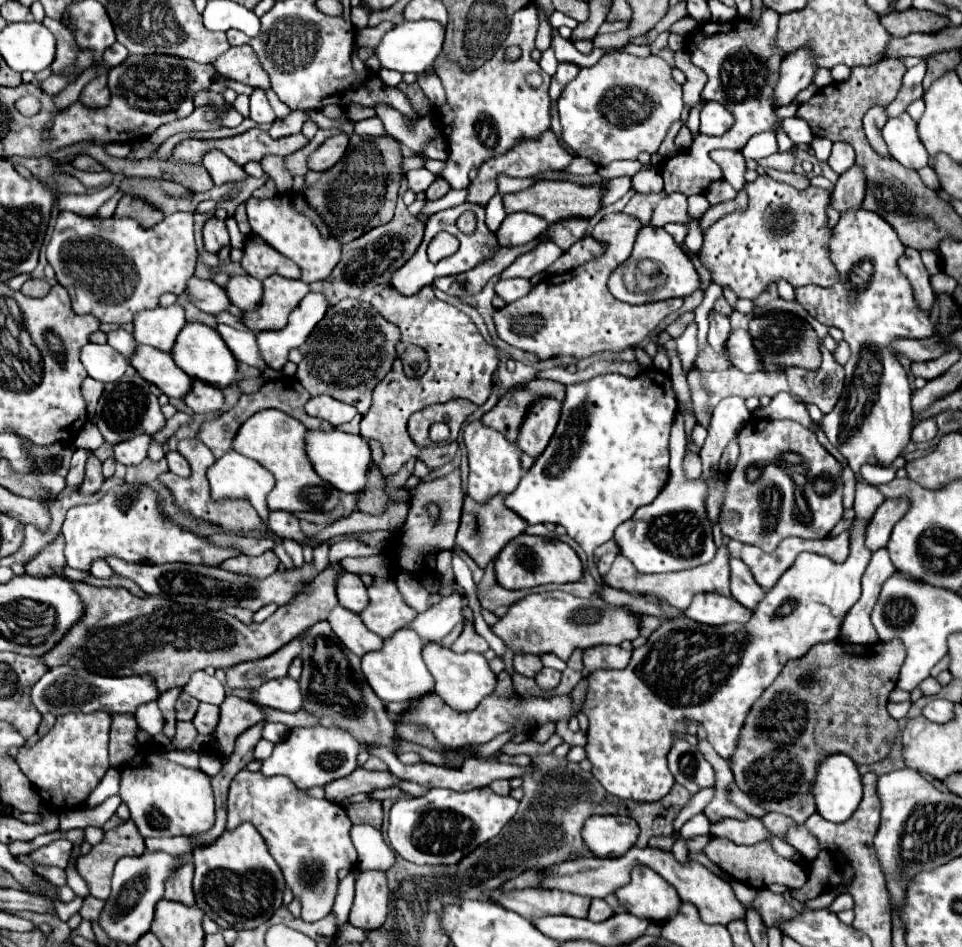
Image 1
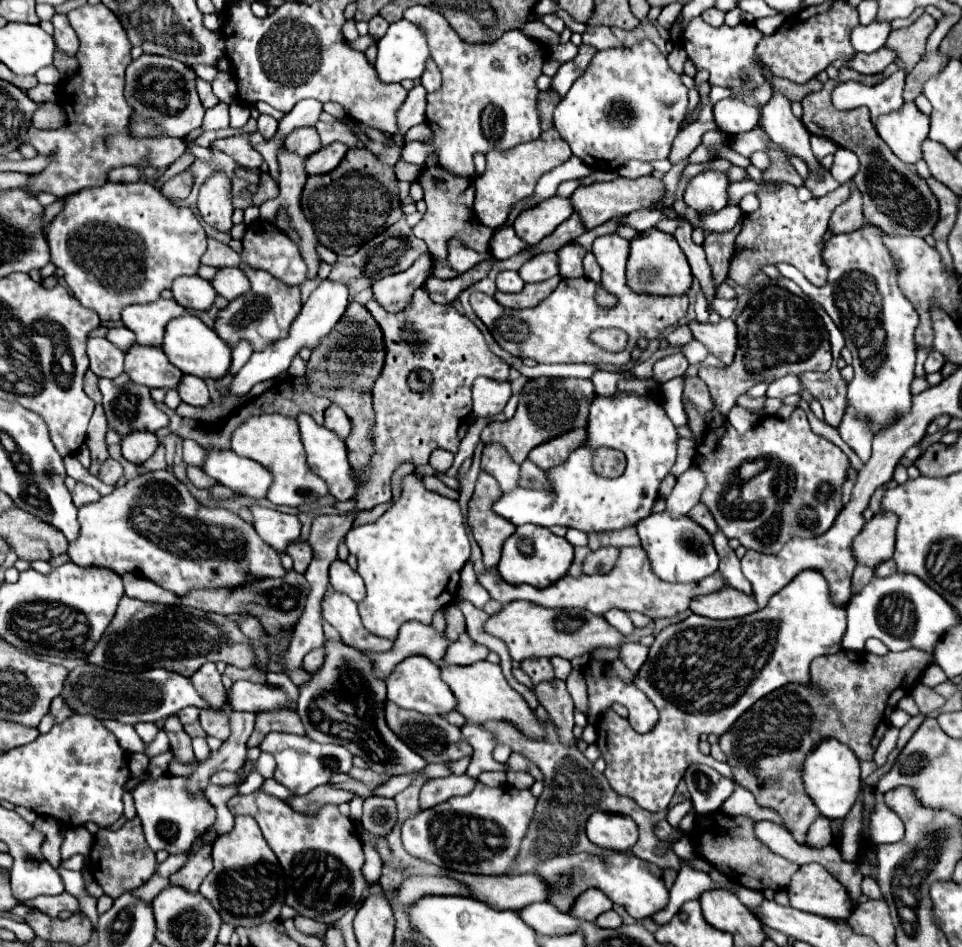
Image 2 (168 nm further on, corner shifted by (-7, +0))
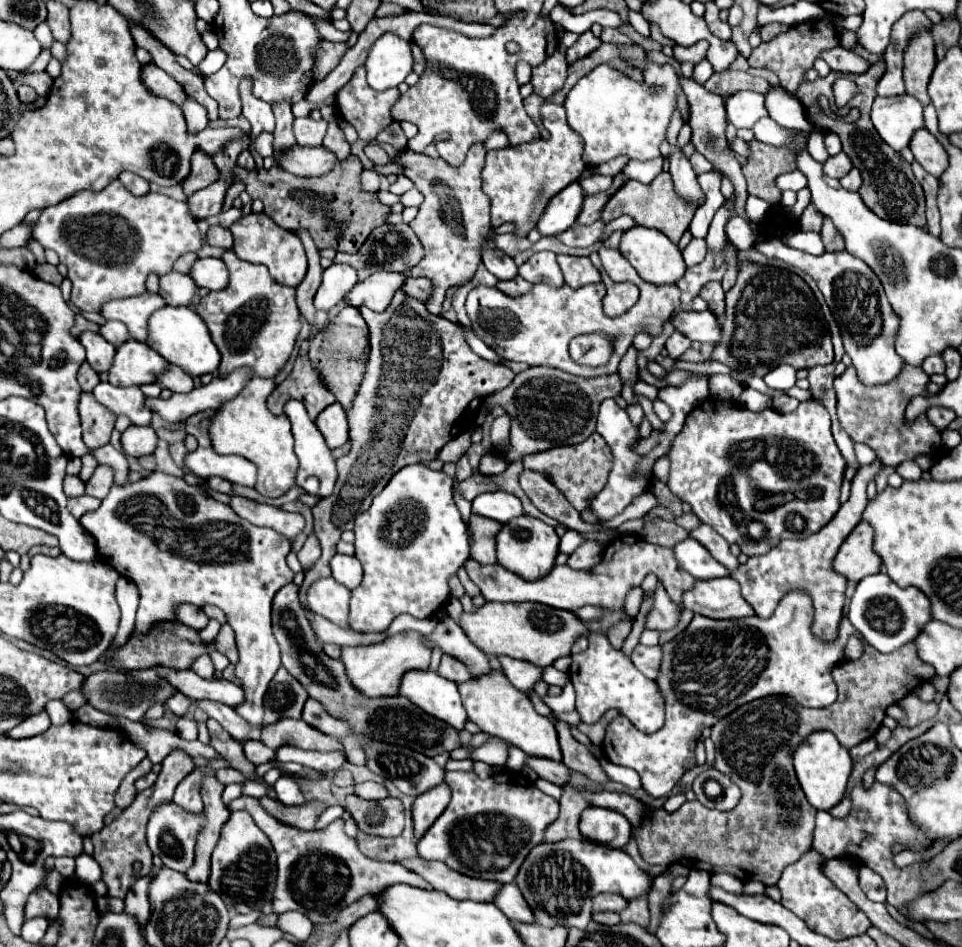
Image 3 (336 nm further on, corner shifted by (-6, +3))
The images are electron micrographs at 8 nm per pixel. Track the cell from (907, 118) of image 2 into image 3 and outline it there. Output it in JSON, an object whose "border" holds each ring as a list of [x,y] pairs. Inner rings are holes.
{"border":[[[907,93],[899,97],[875,97],[871,121],[879,137],[895,151],[901,151],[909,145],[911,135],[923,127],[923,105]]]}

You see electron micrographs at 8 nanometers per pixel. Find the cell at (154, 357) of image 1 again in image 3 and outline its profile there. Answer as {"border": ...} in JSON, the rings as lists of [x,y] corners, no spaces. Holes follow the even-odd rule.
{"border":[[[129,339],[117,347],[109,369],[109,383],[115,387],[145,385],[157,381],[167,361],[147,343]]]}

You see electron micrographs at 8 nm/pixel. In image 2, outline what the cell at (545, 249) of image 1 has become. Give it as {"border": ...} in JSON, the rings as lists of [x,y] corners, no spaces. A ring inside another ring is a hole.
{"border":[[[542,252],[530,258],[520,270],[520,278],[524,282],[542,282],[558,274],[558,254],[556,252]]]}

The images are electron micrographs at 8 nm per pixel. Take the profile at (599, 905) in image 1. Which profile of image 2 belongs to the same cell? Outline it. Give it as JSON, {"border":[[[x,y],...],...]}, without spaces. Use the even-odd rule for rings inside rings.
{"border":[[[608,910],[596,918],[596,924],[600,928],[618,928],[618,926],[622,926],[622,918],[614,910]]]}

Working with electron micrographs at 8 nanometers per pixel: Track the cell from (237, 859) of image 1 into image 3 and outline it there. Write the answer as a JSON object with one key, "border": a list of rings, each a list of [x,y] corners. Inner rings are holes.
{"border":[[[233,811],[221,829],[215,857],[211,857],[209,887],[219,893],[229,909],[235,909],[237,913],[249,913],[251,909],[263,909],[263,905],[273,899],[275,877],[277,861],[269,839],[247,815],[247,811]]]}

